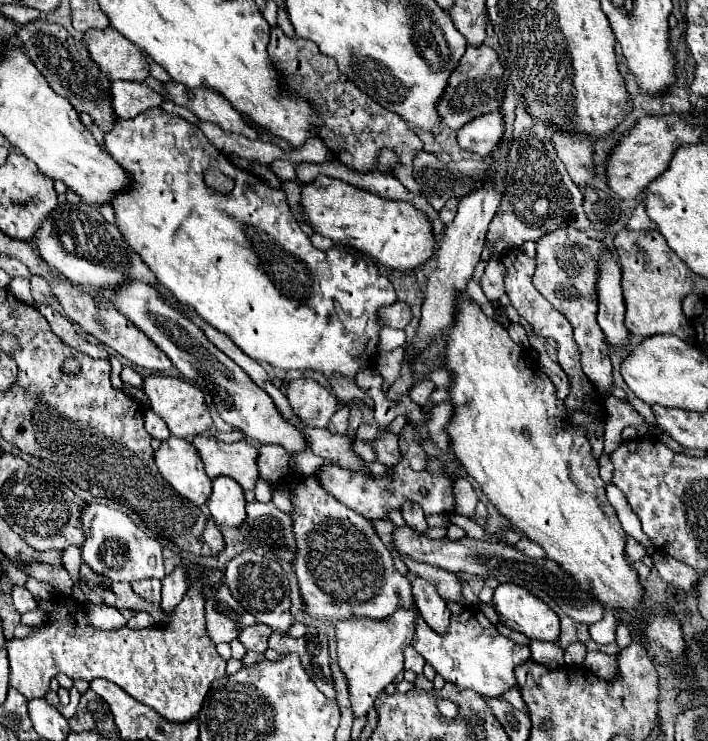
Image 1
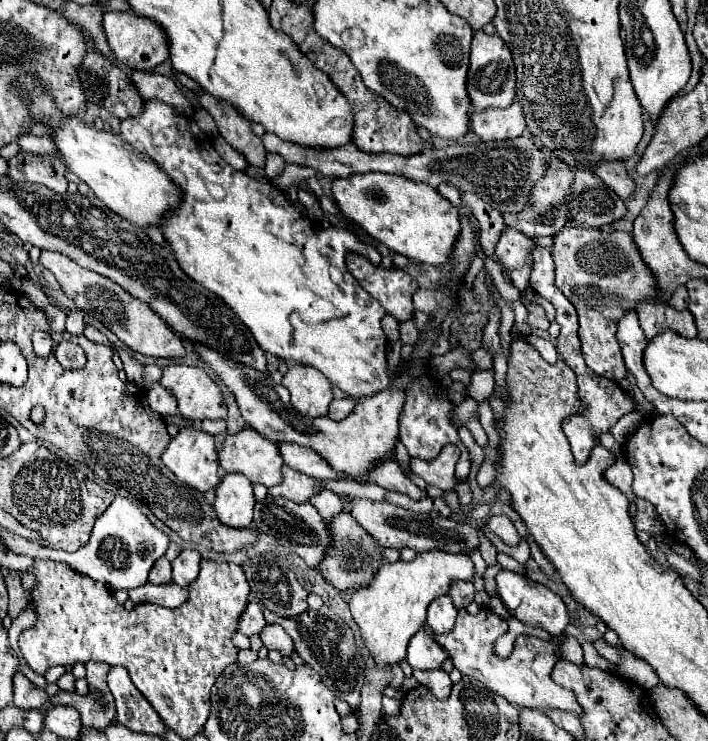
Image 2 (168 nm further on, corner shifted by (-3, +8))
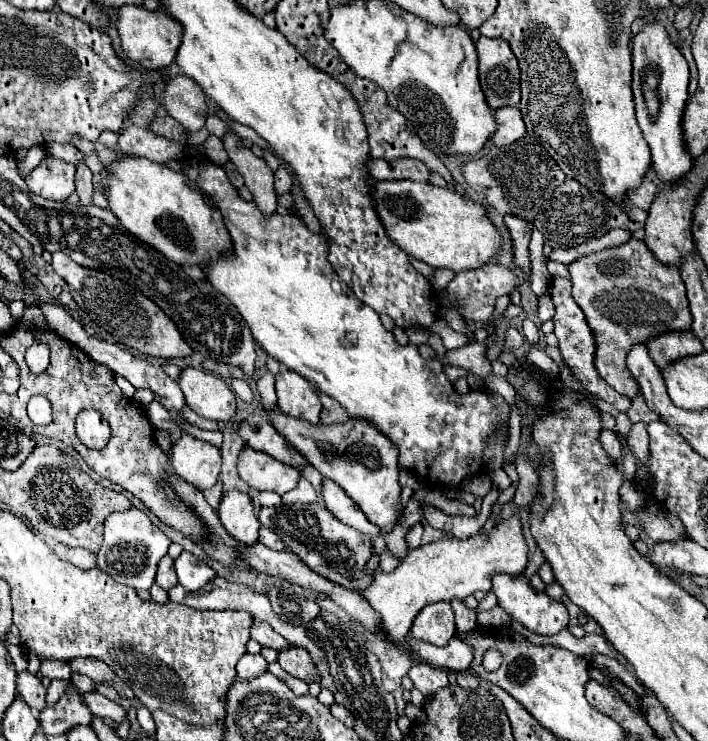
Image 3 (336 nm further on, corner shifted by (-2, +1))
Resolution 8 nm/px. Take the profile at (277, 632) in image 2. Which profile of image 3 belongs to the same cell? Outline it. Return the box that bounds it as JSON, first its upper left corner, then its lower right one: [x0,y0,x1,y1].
[278,648,320,682]

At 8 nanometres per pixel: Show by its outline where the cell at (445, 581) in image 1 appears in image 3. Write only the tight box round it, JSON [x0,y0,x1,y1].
[450,600,478,634]

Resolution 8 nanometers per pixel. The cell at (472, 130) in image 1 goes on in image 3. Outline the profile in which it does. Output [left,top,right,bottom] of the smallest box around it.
[490,106,526,146]

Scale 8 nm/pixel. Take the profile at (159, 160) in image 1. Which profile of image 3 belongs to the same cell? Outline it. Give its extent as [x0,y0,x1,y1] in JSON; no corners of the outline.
[182,156,510,488]

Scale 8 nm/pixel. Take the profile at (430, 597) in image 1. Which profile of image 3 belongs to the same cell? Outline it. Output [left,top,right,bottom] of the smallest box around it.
[410,602,456,646]

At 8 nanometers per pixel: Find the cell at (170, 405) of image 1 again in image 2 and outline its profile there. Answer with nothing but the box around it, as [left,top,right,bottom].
[161,365,227,421]

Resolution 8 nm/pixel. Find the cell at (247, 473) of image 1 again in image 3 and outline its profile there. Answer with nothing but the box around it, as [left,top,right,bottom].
[238,446,300,496]

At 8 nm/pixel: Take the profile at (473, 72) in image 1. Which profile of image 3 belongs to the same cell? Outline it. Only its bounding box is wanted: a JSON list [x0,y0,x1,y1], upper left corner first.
[476,36,520,110]

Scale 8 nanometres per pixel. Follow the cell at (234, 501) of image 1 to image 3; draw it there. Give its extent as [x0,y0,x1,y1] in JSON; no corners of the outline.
[218,490,260,544]

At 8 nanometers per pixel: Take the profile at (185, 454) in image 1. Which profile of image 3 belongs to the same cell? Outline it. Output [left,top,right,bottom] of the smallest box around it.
[170,436,220,490]

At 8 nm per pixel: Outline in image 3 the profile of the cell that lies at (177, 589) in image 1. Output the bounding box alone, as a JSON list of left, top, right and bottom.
[174,552,216,592]

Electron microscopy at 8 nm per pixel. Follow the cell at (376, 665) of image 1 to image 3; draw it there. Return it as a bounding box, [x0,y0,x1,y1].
[360,516,528,648]

